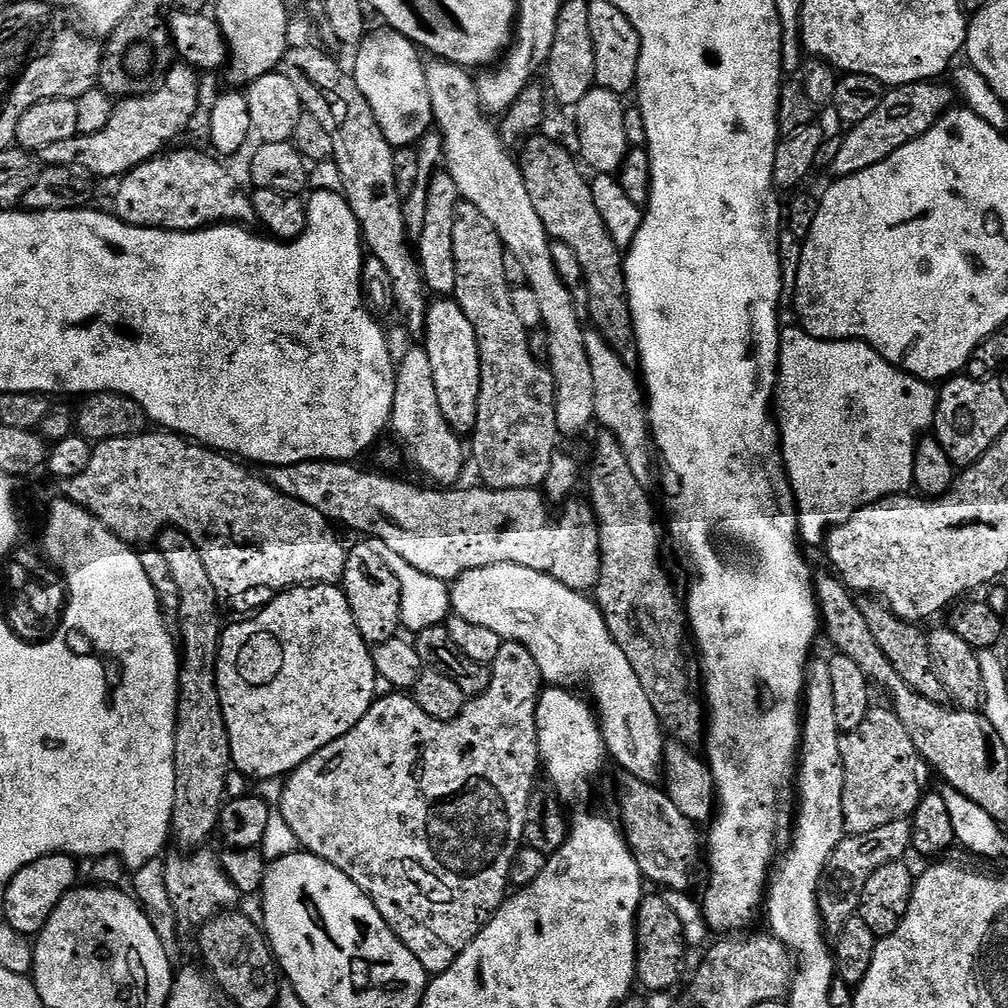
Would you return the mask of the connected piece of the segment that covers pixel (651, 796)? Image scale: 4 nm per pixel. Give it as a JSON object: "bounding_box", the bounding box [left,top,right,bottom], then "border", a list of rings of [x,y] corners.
{"bounding_box":[620,776,702,893],"border":[[[633,776],[624,778],[620,784],[620,816],[624,838],[645,881],[669,893],[686,891],[696,876],[696,867],[702,864],[701,829],[678,811],[663,787],[647,784]]]}

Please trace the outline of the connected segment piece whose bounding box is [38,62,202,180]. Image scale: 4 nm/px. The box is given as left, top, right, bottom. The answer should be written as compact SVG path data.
M173 63L171 70L165 74L160 87L155 92L150 92L147 96L123 97L113 107L110 122L106 122L106 130L85 136L78 134L66 142L53 142L38 154L39 163L50 168L70 168L89 177L101 176L104 180L110 179L111 176L122 178L127 172L133 172L138 165L156 159L169 147L167 144L171 140L178 139L191 126L192 119L200 108L200 79L202 79L201 73L189 64Z

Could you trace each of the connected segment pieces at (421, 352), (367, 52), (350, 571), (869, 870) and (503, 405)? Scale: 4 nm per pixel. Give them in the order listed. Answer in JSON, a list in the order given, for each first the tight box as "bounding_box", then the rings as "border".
[{"bounding_box":[390,346,466,486],"border":[[[416,346],[404,357],[399,357],[390,428],[396,431],[397,438],[408,447],[409,458],[432,479],[429,481],[440,486],[452,486],[459,481],[456,479],[464,472],[466,448],[460,445],[461,437],[453,432],[442,414],[442,406],[438,406],[434,369],[430,367],[428,351],[422,346]]]},{"bounding_box":[352,27,434,149],"border":[[[381,27],[367,33],[362,43],[357,45],[352,77],[393,149],[411,147],[424,138],[422,136],[434,122],[426,87],[426,66],[419,49],[408,37],[392,27]]]},{"bounding_box":[342,542,402,646],"border":[[[360,542],[347,549],[348,557],[344,567],[342,587],[350,602],[351,612],[358,622],[359,633],[370,646],[393,640],[401,629],[401,594],[402,586],[398,586],[398,578],[394,578],[394,570],[386,566],[382,554],[378,554],[376,544]]]},{"bounding_box":[820,820,912,918],"border":[[[908,820],[878,826],[878,830],[870,830],[870,834],[845,835],[844,841],[837,846],[834,854],[830,854],[826,870],[822,870],[820,903],[825,917],[847,918],[857,915],[860,911],[860,899],[866,882],[870,882],[870,876],[876,870],[882,870],[882,866],[903,861],[904,855],[909,855],[911,852],[912,825]]]},{"bounding_box":[454,202,558,490],"border":[[[461,202],[454,210],[454,270],[456,290],[454,299],[470,318],[480,351],[480,393],[478,394],[478,418],[470,433],[470,456],[476,459],[476,468],[485,485],[498,490],[539,489],[550,462],[558,451],[556,436],[556,387],[552,369],[538,363],[530,354],[529,329],[522,326],[512,301],[513,287],[506,278],[506,249],[498,230],[478,211],[478,206]]]}]

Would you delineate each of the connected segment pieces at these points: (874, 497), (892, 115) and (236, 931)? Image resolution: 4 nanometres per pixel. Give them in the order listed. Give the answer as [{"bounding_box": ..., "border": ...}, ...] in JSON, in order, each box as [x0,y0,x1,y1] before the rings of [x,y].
[{"bounding_box":[774,326,938,546],"border":[[[793,326],[793,328],[785,327],[780,334],[780,373],[776,376],[776,395],[774,397],[774,416],[778,421],[778,427],[780,429],[780,449],[784,452],[784,468],[788,472],[788,481],[792,487],[792,494],[796,499],[796,512],[798,513],[798,522],[800,523],[800,539],[807,545],[816,544],[816,546],[823,545],[827,540],[829,532],[833,528],[838,527],[840,524],[844,524],[853,516],[853,514],[860,508],[865,508],[867,504],[876,504],[880,500],[884,500],[888,496],[899,496],[907,493],[909,489],[913,487],[912,479],[914,478],[914,454],[916,453],[916,442],[921,439],[931,429],[932,419],[936,413],[936,398],[938,392],[935,387],[927,380],[919,380],[916,376],[910,376],[908,373],[903,372],[901,368],[896,368],[890,362],[886,362],[886,358],[882,358],[874,351],[868,344],[863,344],[861,340],[819,340],[814,338],[810,333],[805,332],[803,328],[799,326]]]},{"bounding_box":[830,82,954,177],"border":[[[925,82],[923,84],[902,84],[893,87],[885,95],[882,106],[870,114],[870,118],[862,118],[862,122],[851,125],[843,133],[842,146],[834,159],[830,172],[833,177],[849,176],[855,172],[866,170],[894,154],[894,150],[902,150],[914,138],[926,134],[930,126],[934,126],[953,107],[954,92],[947,83]]]},{"bounding_box":[198,910,282,1001],"border":[[[229,910],[199,925],[198,932],[200,956],[205,964],[203,967],[210,973],[217,989],[229,1001],[279,1000],[282,973],[277,965],[276,955],[272,952],[272,945],[257,921],[255,924],[250,917],[243,916],[240,910]]]}]

